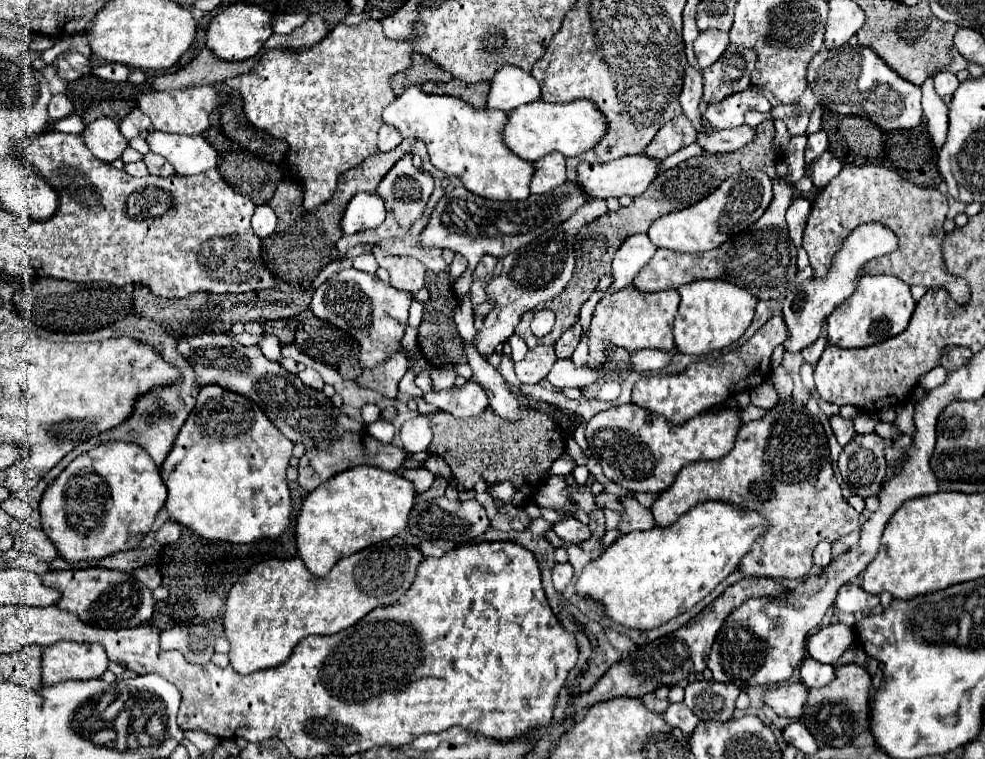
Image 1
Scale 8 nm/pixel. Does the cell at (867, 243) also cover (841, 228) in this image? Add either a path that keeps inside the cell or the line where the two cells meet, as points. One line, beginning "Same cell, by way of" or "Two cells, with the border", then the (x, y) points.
Two cells, with the border (835, 257), (848, 238), (848, 235), (866, 223), (881, 223), (892, 231)

